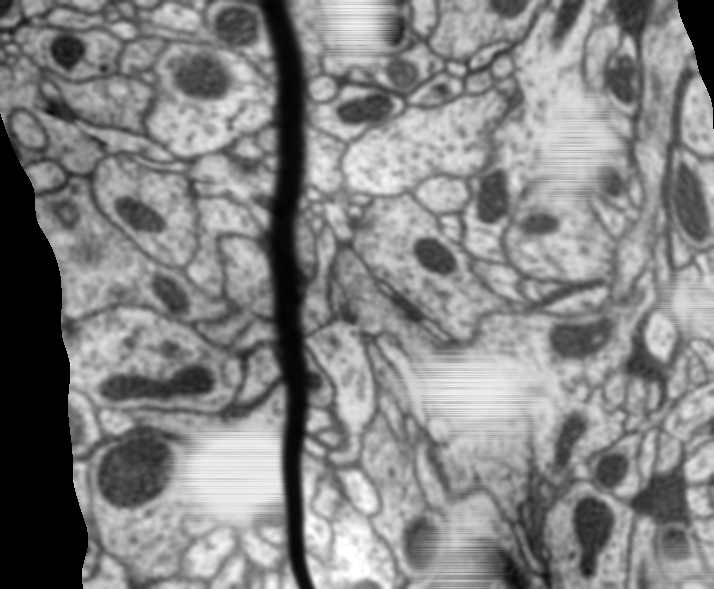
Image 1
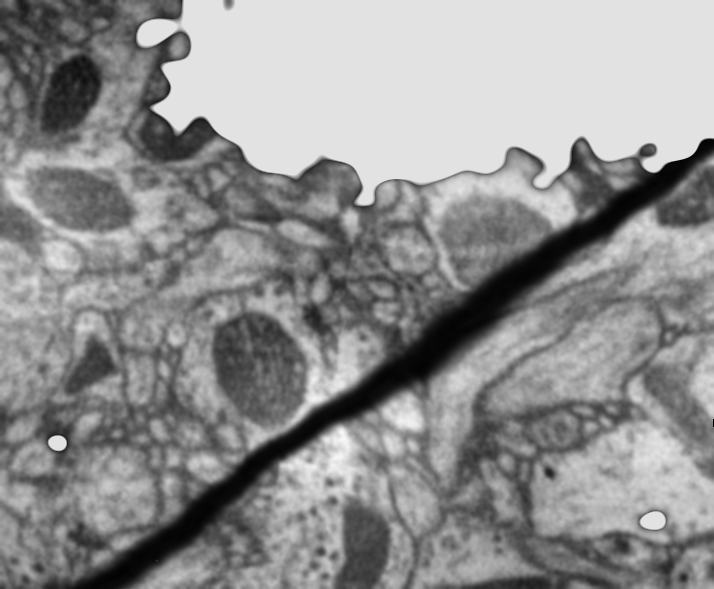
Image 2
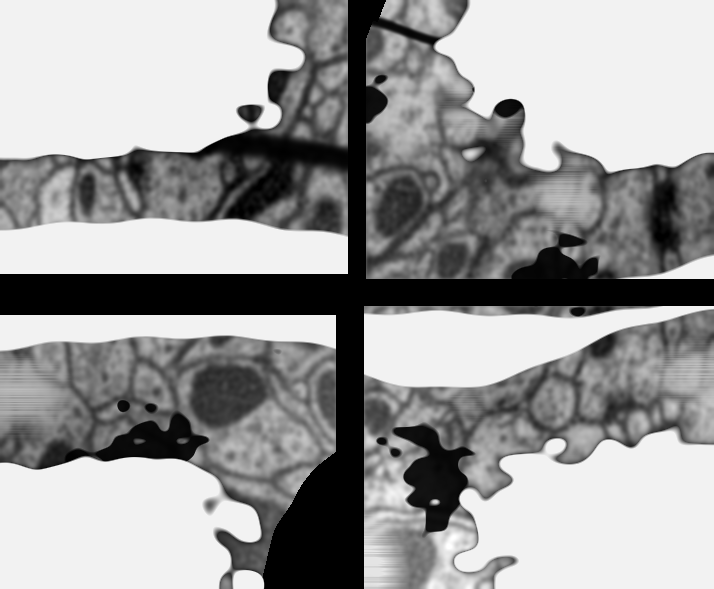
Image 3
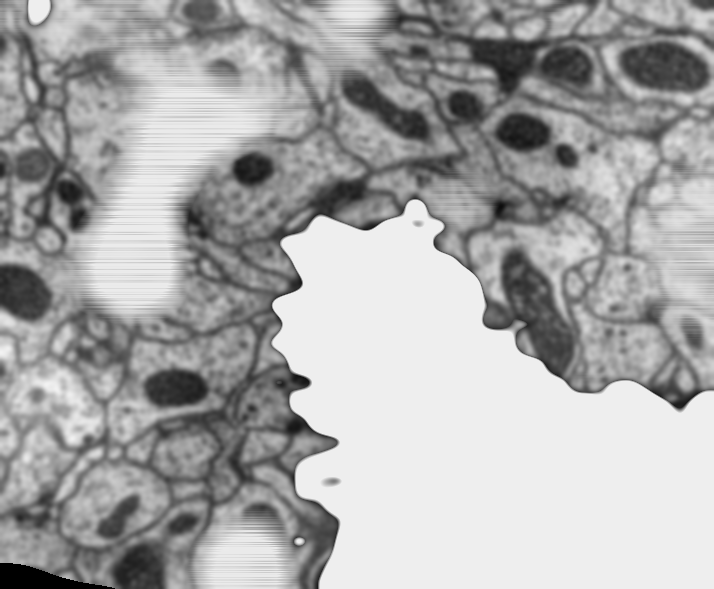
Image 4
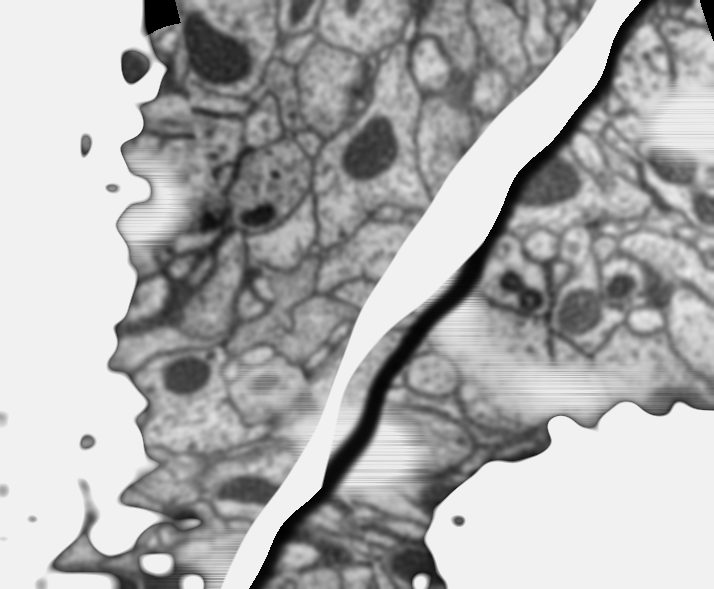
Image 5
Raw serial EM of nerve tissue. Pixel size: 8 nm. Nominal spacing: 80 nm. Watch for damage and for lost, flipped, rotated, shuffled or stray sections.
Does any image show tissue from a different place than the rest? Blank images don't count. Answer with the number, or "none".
2

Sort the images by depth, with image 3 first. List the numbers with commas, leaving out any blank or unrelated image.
3, 5, 4, 1

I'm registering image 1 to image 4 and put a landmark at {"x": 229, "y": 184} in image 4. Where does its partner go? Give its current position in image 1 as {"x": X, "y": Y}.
{"x": 411, "y": 237}

